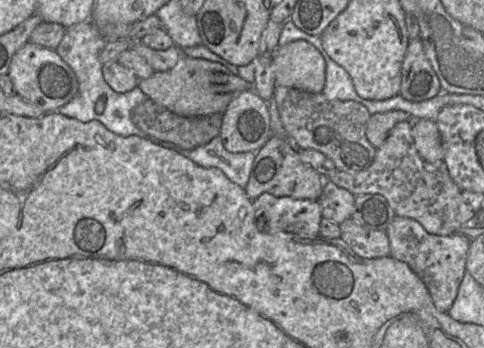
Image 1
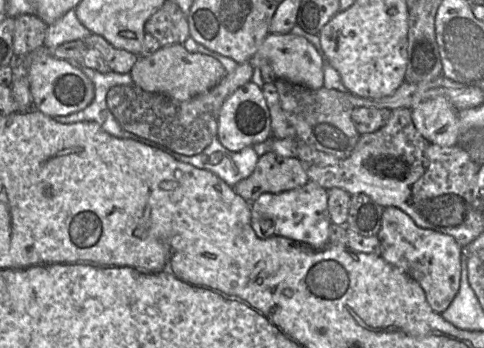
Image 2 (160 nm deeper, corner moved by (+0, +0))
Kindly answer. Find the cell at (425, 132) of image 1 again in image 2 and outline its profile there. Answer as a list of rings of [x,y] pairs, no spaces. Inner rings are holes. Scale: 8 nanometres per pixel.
[[[438,96],[412,109],[416,129],[429,142],[442,147],[457,145],[461,130],[456,109],[446,98]]]

